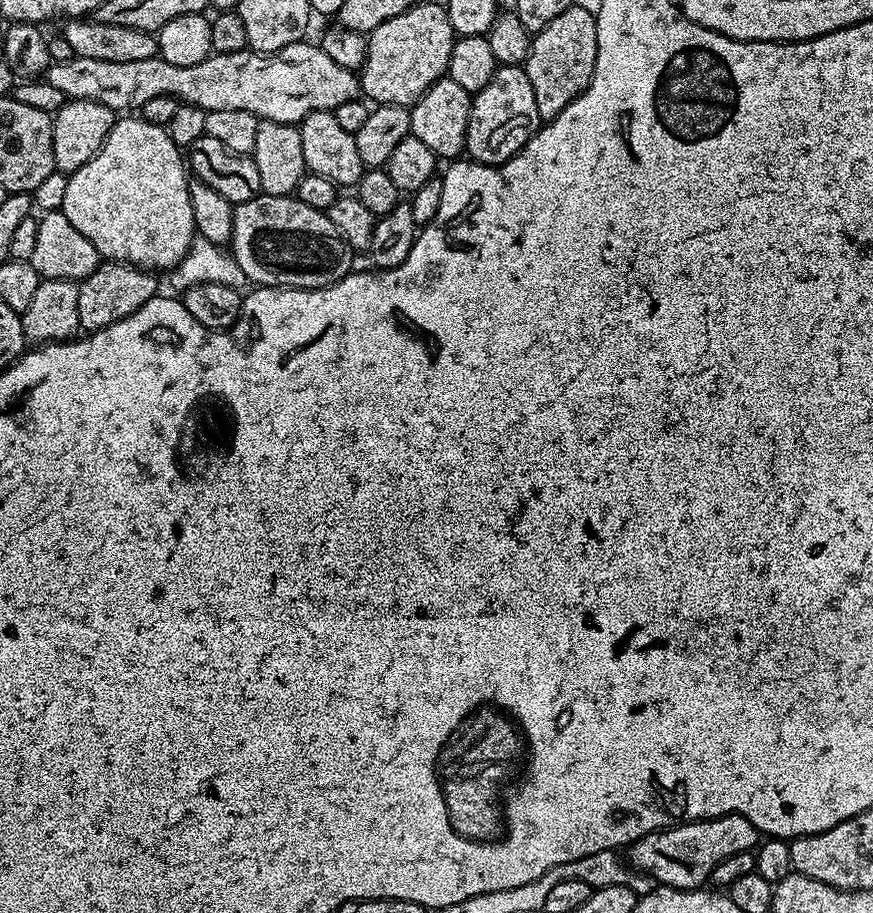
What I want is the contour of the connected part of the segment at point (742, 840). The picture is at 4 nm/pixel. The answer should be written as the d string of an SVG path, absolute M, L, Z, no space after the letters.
M733 815L714 816L707 820L677 824L662 832L646 834L627 849L626 860L632 868L641 868L646 875L653 876L657 885L696 890L711 881L714 866L718 866L722 858L753 851L761 840L761 833L746 818Z

